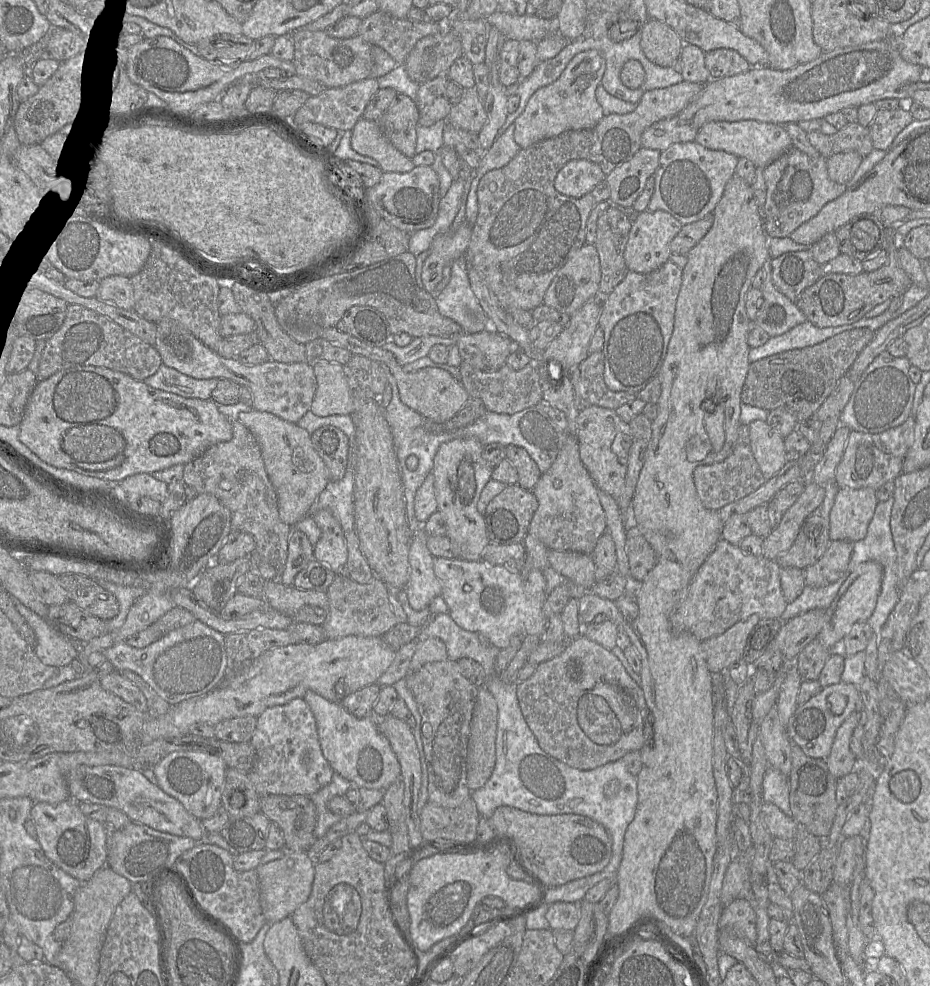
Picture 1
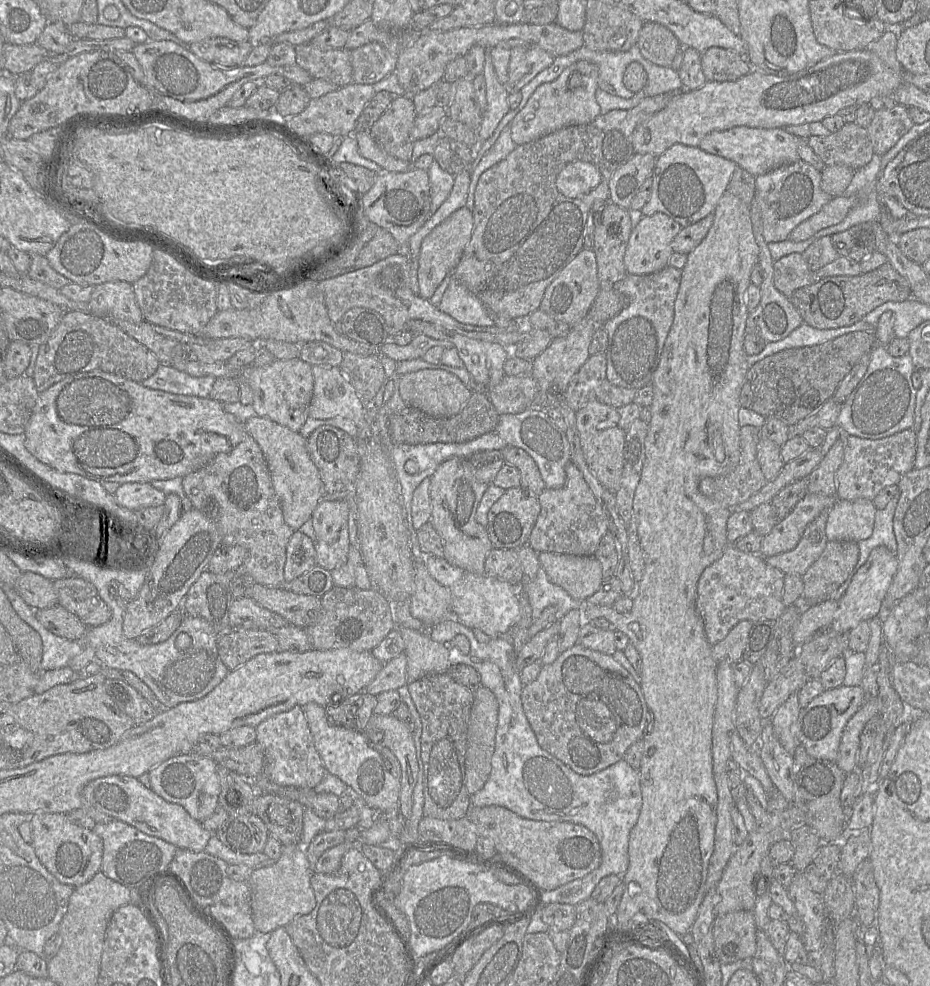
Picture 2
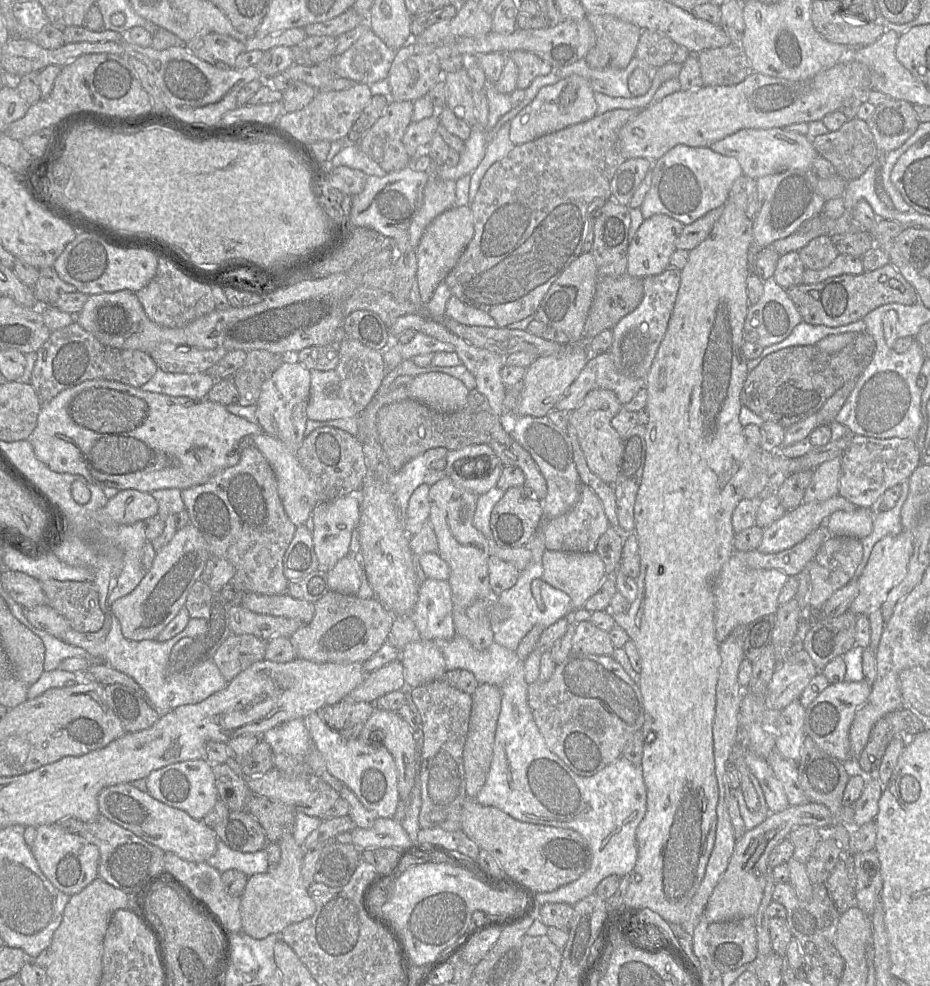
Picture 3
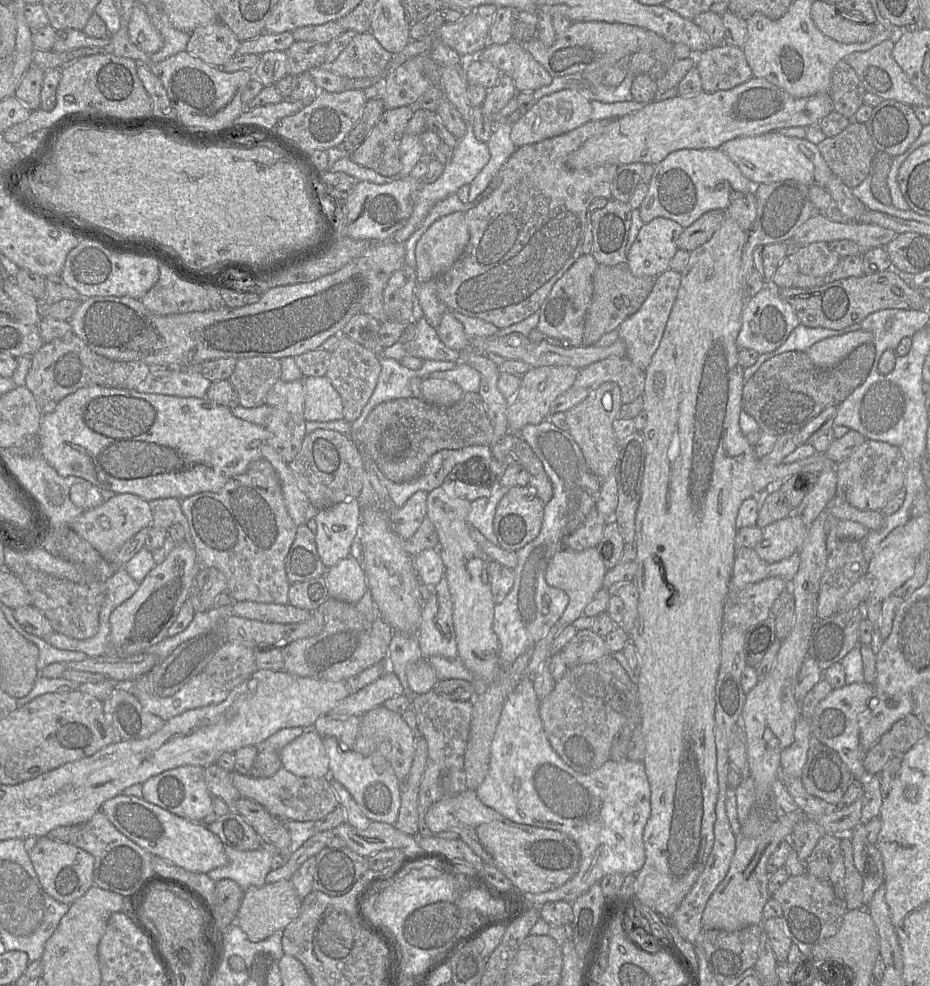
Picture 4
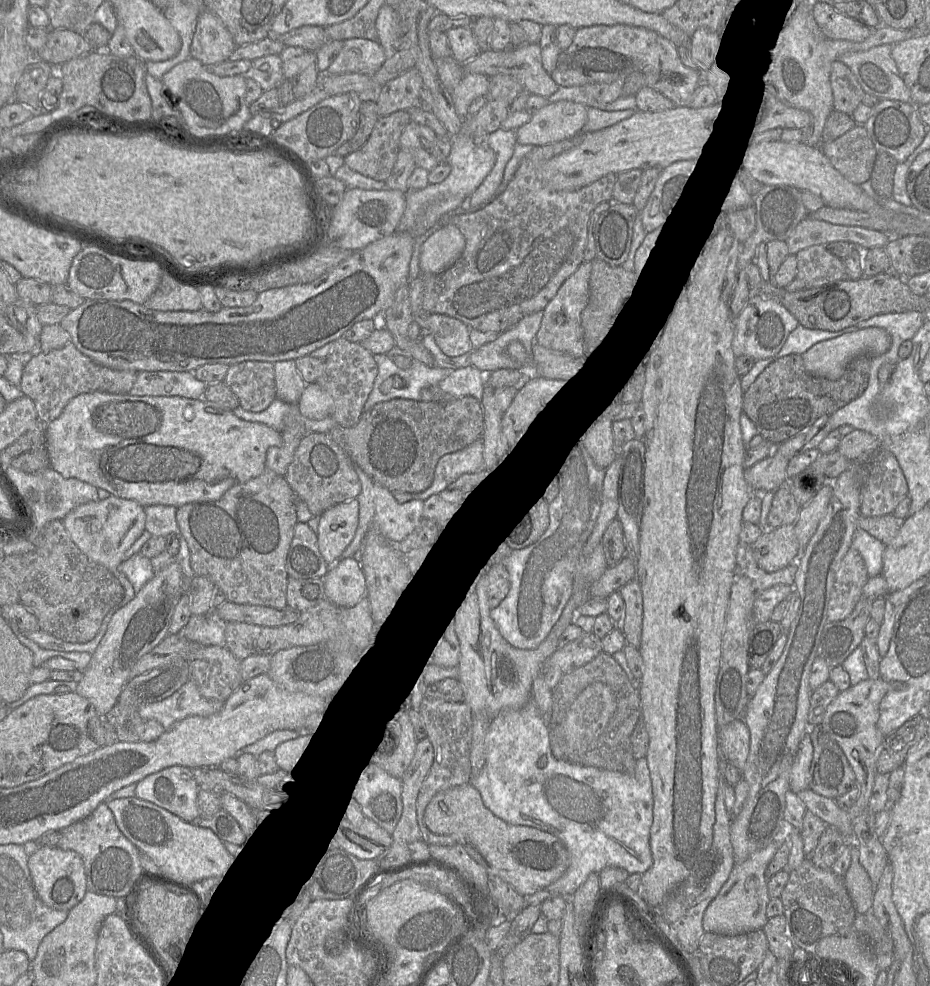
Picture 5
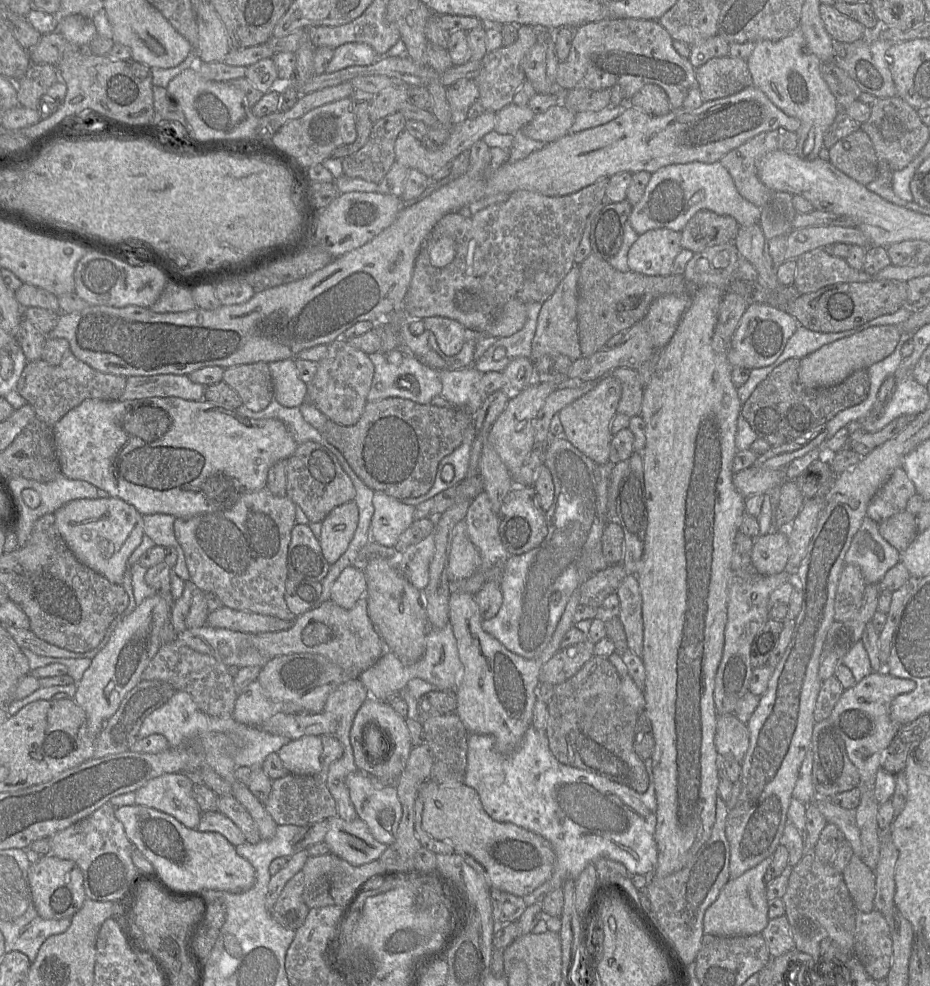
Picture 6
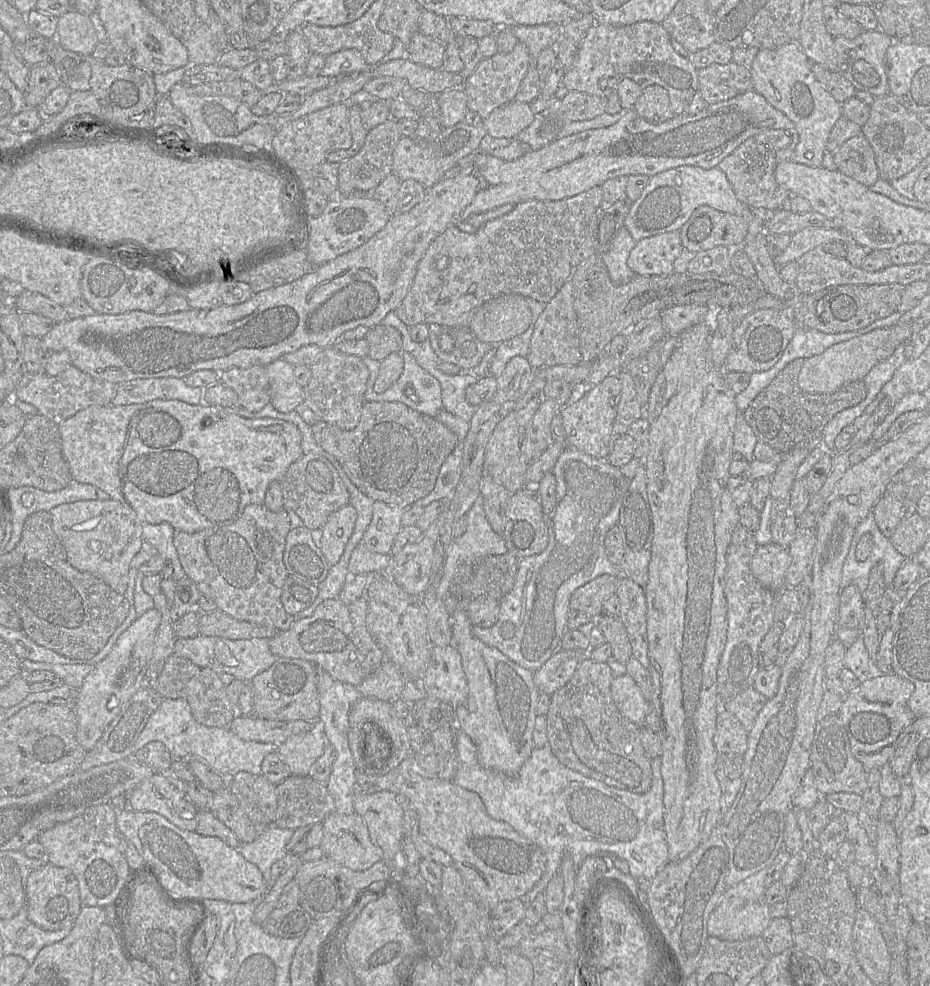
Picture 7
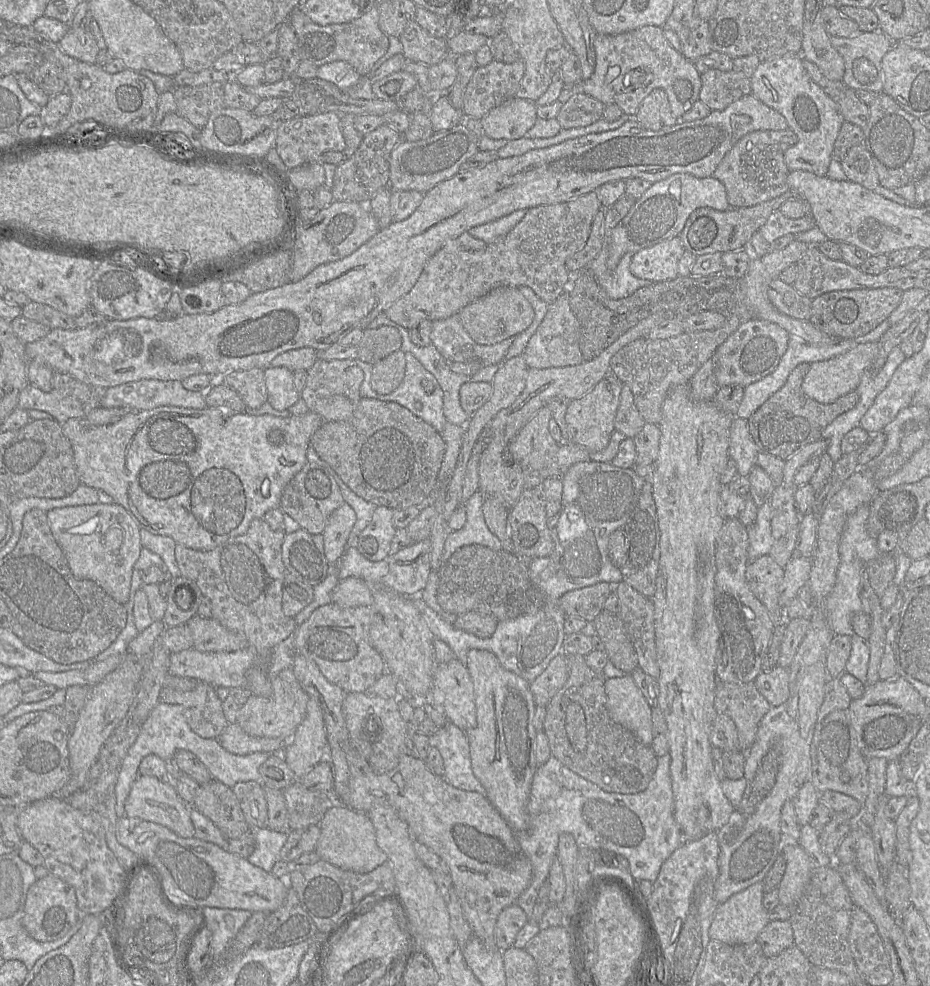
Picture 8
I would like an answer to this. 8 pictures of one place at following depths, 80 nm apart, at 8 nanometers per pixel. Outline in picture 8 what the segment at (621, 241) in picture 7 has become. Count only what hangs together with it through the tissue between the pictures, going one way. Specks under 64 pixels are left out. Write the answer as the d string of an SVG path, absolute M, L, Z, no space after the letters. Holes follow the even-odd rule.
M603 246L599 254L589 265L589 269L594 274L600 286L611 299L621 299L628 297L641 287L653 282L640 279L630 271L630 262L634 253L626 253L619 261L614 270L609 270L606 266L608 250Z

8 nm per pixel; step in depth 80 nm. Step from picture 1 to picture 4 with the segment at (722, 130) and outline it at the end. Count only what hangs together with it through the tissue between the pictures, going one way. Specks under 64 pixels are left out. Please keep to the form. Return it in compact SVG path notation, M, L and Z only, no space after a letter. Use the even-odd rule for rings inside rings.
M778 132L738 137L718 148L753 184L769 184L783 180L795 180L807 186L826 186L832 171L824 161L816 145L806 138L787 137Z

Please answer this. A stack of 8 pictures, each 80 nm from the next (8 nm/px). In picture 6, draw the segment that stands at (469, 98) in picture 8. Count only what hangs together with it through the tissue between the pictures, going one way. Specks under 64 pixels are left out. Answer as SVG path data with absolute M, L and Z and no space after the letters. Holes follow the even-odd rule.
M521 25L518 27L518 38L513 44L487 52L482 58L481 69L473 79L479 89L478 101L485 111L497 112L512 103L514 95L526 80L522 60L528 50L537 42L538 34L535 28Z

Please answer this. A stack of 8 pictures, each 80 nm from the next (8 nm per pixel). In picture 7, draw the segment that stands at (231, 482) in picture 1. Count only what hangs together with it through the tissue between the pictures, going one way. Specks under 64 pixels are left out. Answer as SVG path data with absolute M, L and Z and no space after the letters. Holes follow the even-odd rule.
M250 504L234 523L195 533L175 530L174 545L186 576L195 583L201 594L214 600L217 609L237 620L284 632L295 621L295 616L288 614L281 602L282 588L289 575L284 564L284 548L290 530L290 517L285 508L273 512L264 504Z

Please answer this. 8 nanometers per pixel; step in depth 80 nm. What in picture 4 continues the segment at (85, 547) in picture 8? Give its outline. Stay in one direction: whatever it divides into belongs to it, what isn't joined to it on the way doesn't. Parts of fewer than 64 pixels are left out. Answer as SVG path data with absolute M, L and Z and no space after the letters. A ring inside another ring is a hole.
M131 493L116 494L100 506L91 508L77 517L71 528L86 540L104 559L113 555L141 529L149 527L153 515L148 501Z

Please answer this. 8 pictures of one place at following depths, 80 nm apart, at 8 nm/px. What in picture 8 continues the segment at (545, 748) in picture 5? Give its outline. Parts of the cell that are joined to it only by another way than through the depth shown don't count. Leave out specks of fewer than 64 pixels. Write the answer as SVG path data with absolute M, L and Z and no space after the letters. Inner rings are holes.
M448 722L430 737L430 745L435 746L443 759L443 778L451 786L464 791L478 792L486 796L486 790L475 777L470 745L466 732ZM669 753L658 757L656 771L647 789L636 794L606 792L570 770L553 755L538 766L527 805L529 826L524 831L515 832L532 865L531 883L516 901L528 920L538 892L548 879L552 862L557 857L562 833L572 834L579 849L605 849L625 857L630 863L630 873L637 881L656 881L662 864L684 842L674 818L670 763Z

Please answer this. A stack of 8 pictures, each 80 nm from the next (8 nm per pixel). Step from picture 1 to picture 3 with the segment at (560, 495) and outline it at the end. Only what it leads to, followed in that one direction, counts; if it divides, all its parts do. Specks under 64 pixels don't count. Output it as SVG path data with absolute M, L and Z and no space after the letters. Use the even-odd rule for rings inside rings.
M585 484L580 485L580 497L574 507L556 518L543 521L541 531L544 535L546 550L561 552L594 552L602 534L609 527L608 519L600 500Z

